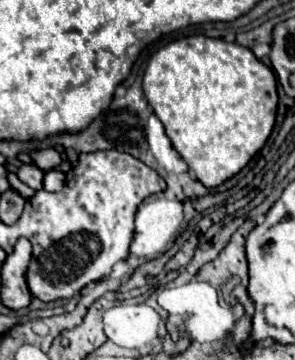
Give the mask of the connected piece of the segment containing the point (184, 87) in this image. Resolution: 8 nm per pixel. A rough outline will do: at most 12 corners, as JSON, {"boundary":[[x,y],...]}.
{"boundary":[[202,35],[150,57],[142,87],[208,189],[274,127],[276,75]]}

